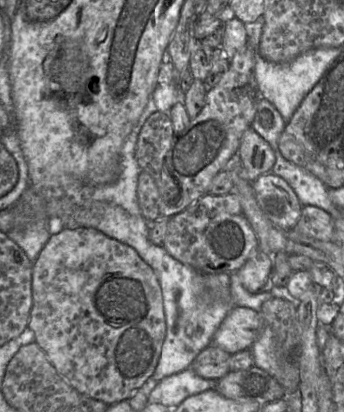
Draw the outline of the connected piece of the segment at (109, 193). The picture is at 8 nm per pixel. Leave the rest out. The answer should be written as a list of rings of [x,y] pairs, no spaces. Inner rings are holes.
[[[134,129],[127,137],[121,150],[120,175],[118,179],[112,184],[101,186],[97,190],[95,190],[92,195],[92,200],[109,202],[120,206],[131,215],[140,216],[142,214],[138,203],[137,185],[138,177],[142,169],[138,165],[135,158],[135,141],[136,137]]]

